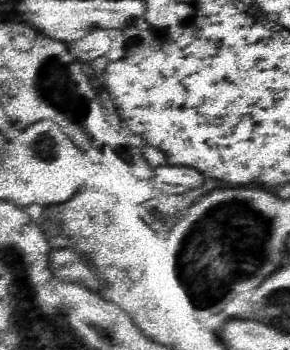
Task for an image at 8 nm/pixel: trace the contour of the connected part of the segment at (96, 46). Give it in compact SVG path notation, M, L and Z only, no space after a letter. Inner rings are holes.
M92 29L88 31L88 35L84 35L84 39L72 45L72 53L82 61L94 61L96 57L108 53L112 39L112 29Z

